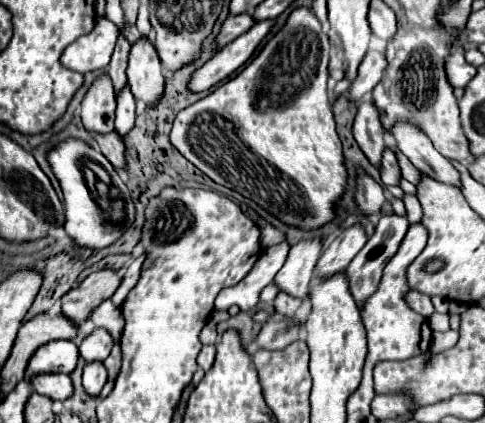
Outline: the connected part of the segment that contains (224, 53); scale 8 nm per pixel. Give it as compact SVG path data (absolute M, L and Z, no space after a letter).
M273 20L255 22L253 28L249 28L249 32L241 34L237 40L223 46L213 58L209 58L201 68L197 68L191 74L191 80L187 84L189 92L205 92L219 84L221 80L229 78L237 68L241 68L251 58L257 44L265 38L271 26Z

